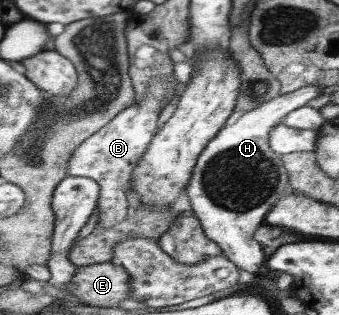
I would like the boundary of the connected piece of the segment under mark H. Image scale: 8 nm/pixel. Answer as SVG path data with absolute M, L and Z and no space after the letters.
M311 84L309 87L300 87L297 91L280 93L277 98L237 116L233 124L219 130L217 137L209 142L195 166L191 184L185 191L185 196L190 198L192 211L202 221L206 234L219 244L221 253L246 275L255 273L259 264L265 260L263 247L253 239L253 232L263 224L264 217L278 197L289 190L288 176L282 161L268 146L269 128L279 123L287 113L306 106L309 100L320 95L321 88L317 84Z

